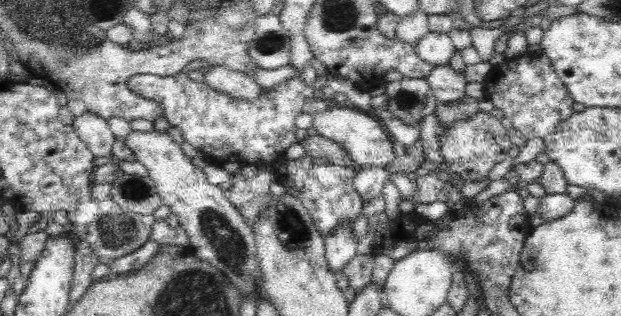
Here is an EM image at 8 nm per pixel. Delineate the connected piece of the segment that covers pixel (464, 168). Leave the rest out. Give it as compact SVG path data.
M477 111L475 115L464 120L453 122L448 128L441 128L438 139L440 154L444 163L457 173L462 179L470 181L481 181L487 177L489 171L507 159L509 149L513 147L507 130L497 117L490 113Z

